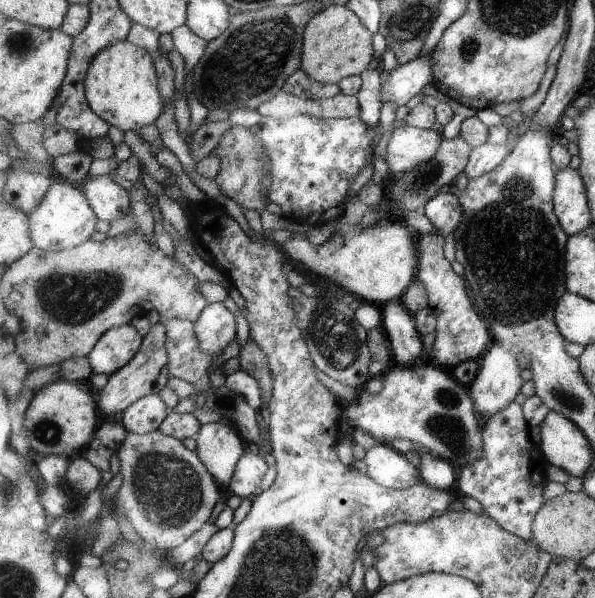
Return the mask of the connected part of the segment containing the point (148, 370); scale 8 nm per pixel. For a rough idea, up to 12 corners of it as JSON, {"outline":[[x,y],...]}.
{"outline":[[165,323],[152,325],[135,358],[95,393],[103,419],[161,392]]}

